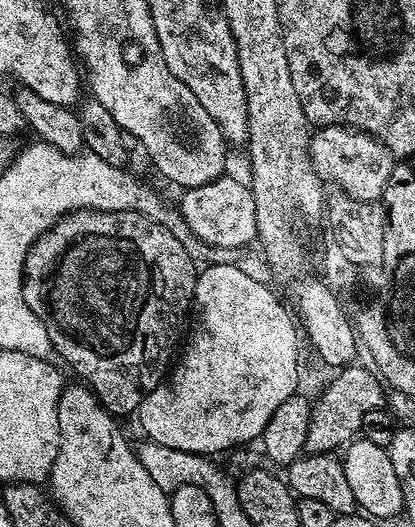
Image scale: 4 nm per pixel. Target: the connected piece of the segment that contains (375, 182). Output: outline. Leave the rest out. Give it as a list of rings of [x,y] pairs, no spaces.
[[[336,125],[319,127],[312,134],[311,168],[319,174],[324,184],[332,183],[335,189],[357,201],[380,202],[386,182],[389,181],[390,173],[396,164],[391,150],[363,131]]]

